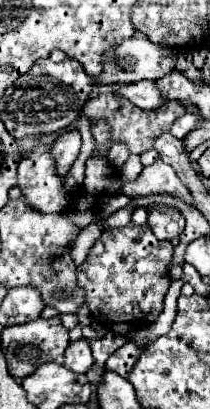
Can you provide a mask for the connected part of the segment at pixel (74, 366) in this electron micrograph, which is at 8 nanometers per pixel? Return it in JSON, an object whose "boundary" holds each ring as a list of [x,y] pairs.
{"boundary":[[[87,338],[71,342],[69,348],[65,350],[65,366],[73,372],[87,372],[91,364],[93,364],[93,356]]]}

